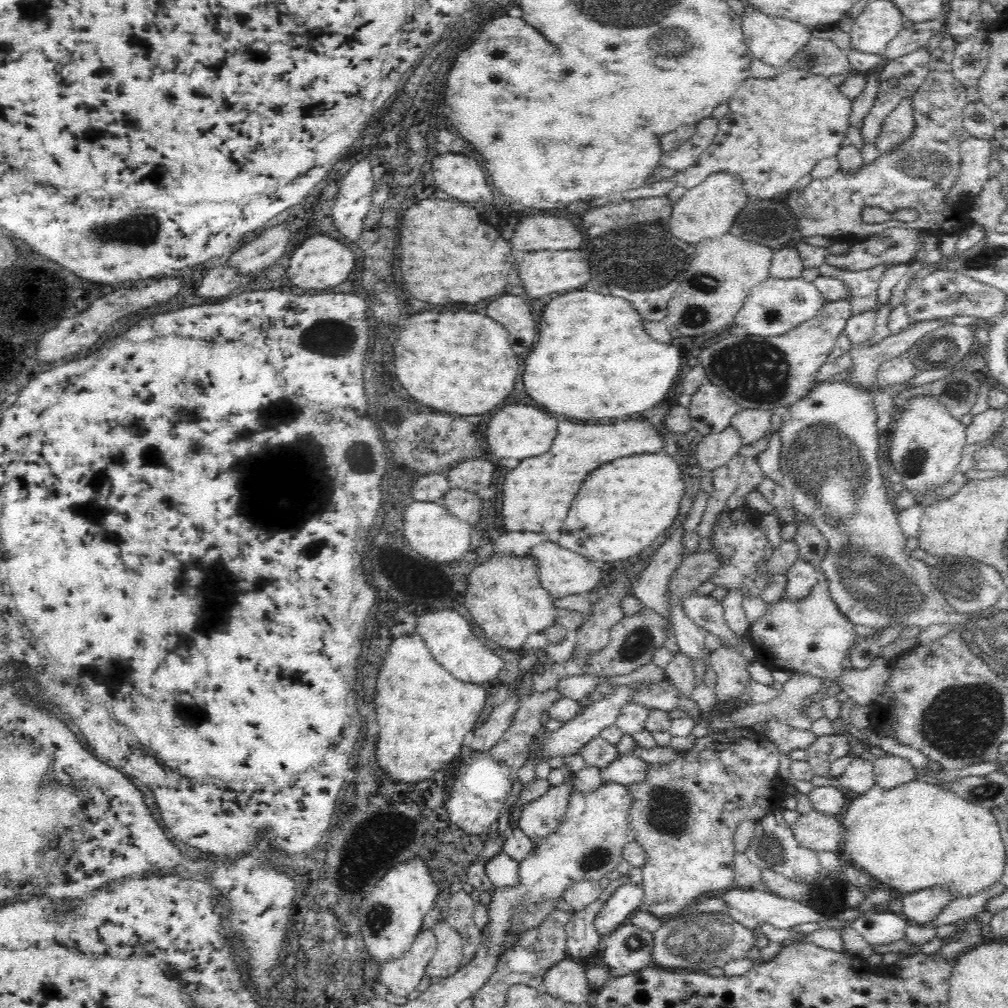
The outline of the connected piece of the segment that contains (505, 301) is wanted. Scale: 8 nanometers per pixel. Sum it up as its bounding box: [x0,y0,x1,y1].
[488,296,536,354]

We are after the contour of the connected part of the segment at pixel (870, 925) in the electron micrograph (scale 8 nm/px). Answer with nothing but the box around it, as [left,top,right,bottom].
[849,911,911,945]

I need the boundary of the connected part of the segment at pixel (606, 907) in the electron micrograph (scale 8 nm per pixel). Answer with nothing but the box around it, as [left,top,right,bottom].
[594,881,644,938]

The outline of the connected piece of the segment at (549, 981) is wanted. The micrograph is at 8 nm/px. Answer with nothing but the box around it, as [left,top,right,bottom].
[542,956,592,1004]

